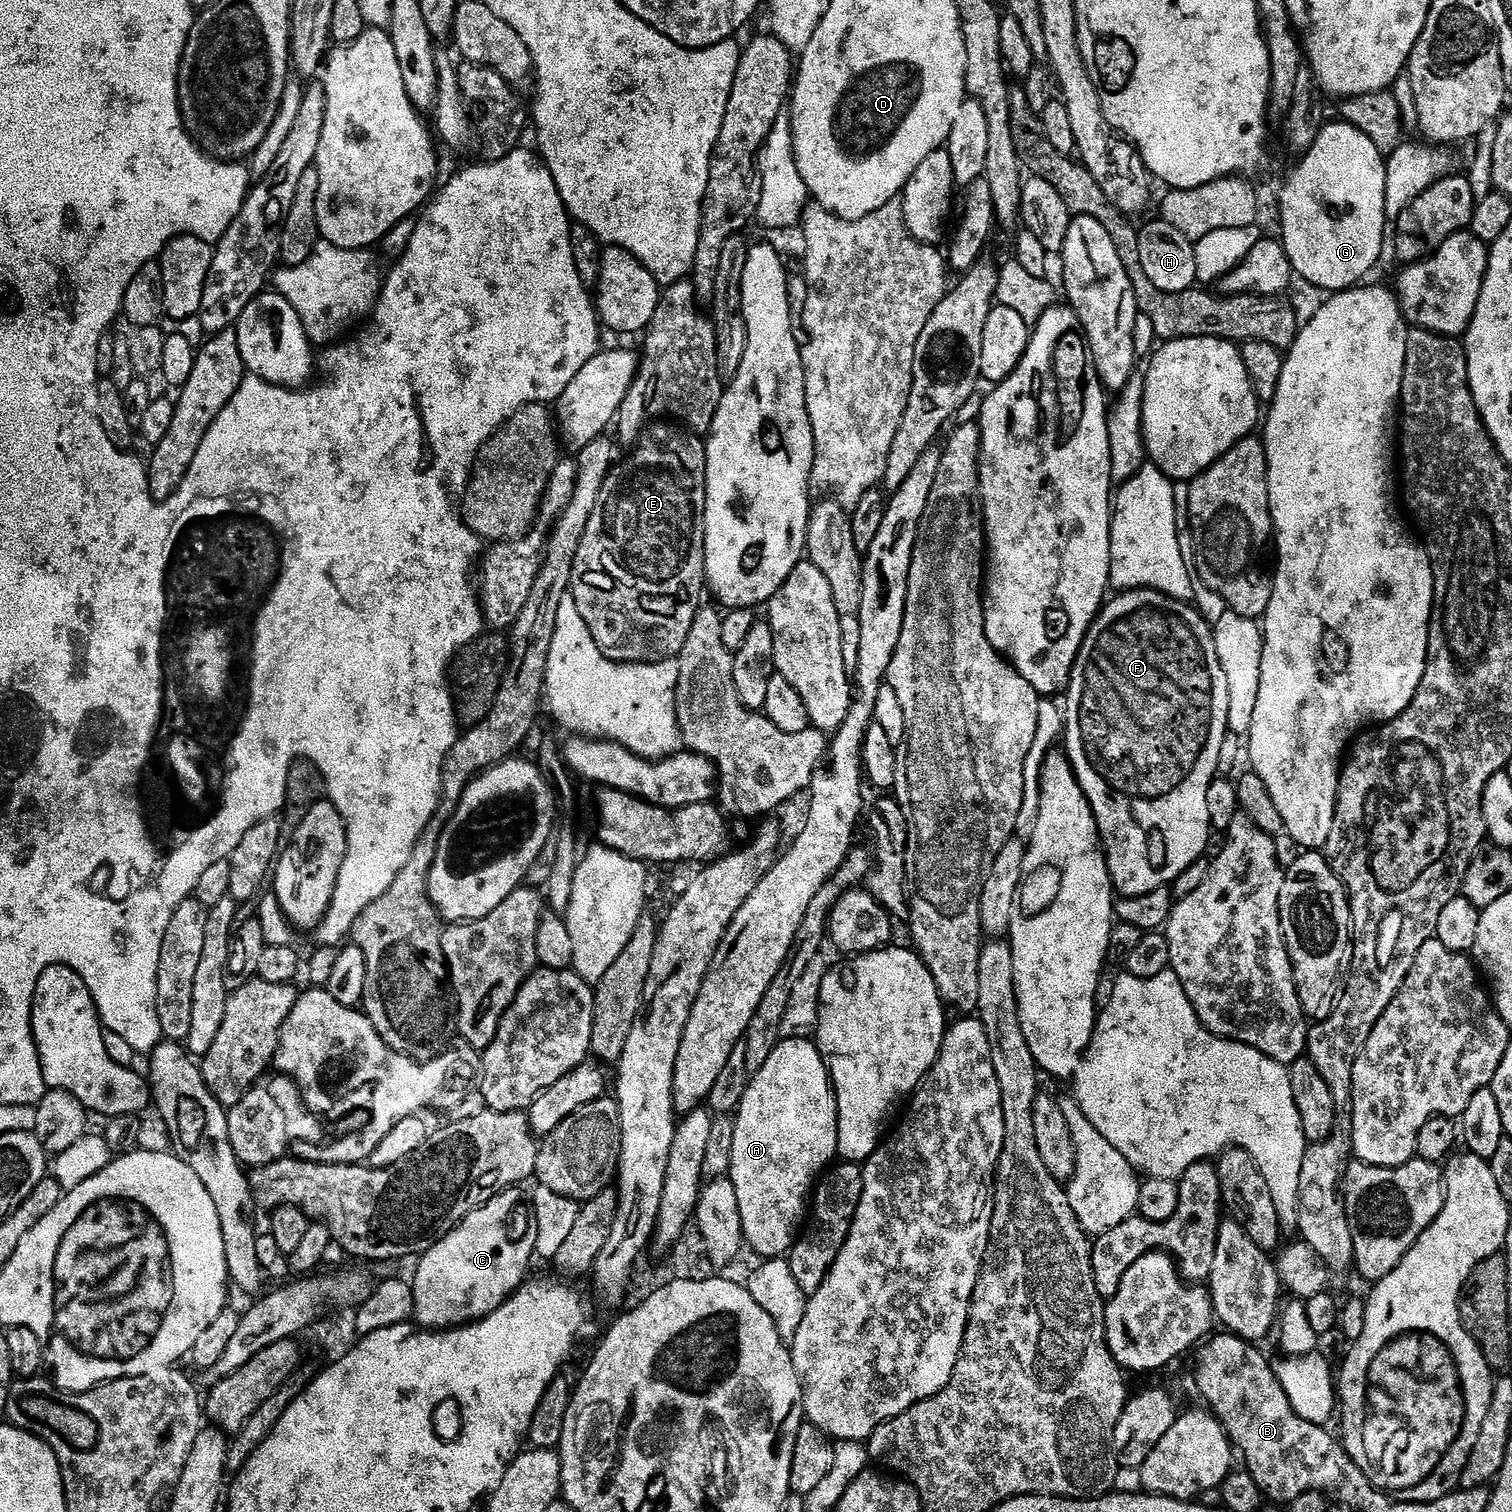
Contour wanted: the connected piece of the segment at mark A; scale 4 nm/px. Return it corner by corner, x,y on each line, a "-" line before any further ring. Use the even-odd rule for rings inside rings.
781,1039
774,1054
766,1058
766,1066
749,1079
748,1089
740,1107
734,1112
734,1119
730,1178
734,1182
734,1190
738,1190
738,1214
742,1214
744,1243
749,1249
752,1247
760,1258
783,1257
791,1253
805,1223
804,1211
807,1208
809,1211
814,1185
838,1156
836,1091
832,1089
828,1067
815,1043
811,1039

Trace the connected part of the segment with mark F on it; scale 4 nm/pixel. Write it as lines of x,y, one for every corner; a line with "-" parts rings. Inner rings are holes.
1136,588
1133,592
1113,595
1100,609
1100,615
1096,617
1082,642
1080,653
1072,667
1072,676
1068,680
1067,696
1068,708
1066,706
1063,713
1062,748
1068,763
1072,765
1072,773
1083,796
1092,808
1092,817
1100,831
1100,843
1104,858
1108,861
1108,877
1112,880
1113,889
1120,896
1137,896
1171,885
1184,873
1186,866
1201,859
1207,850
1210,825
1209,815
1206,814
1206,790
1210,790
1212,781
1217,779
1219,750
1229,735
1226,674
1222,674
1222,666
1218,662
1213,629
1200,617
1191,603
1175,600
1161,592

